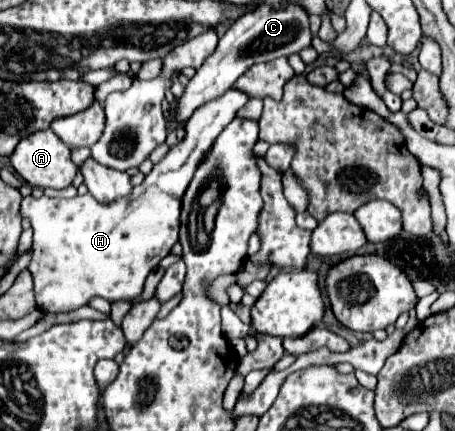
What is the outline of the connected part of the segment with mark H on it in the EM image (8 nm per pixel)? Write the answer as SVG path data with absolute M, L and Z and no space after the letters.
M230 88L230 92L224 92L220 98L200 106L192 118L186 122L184 138L168 150L168 154L152 168L152 172L144 178L140 186L136 186L126 198L120 198L112 204L100 204L90 194L76 196L70 200L60 198L48 198L48 196L26 196L22 200L20 216L30 220L30 226L34 230L32 240L32 258L28 264L28 270L34 278L34 292L36 292L36 304L44 312L70 312L80 306L88 306L88 302L94 296L106 298L108 302L136 300L142 290L146 276L160 264L164 256L170 254L172 246L178 242L178 228L180 228L180 206L182 196L202 160L202 156L210 150L218 134L232 122L236 112L248 102L248 96L244 92L238 92Z

